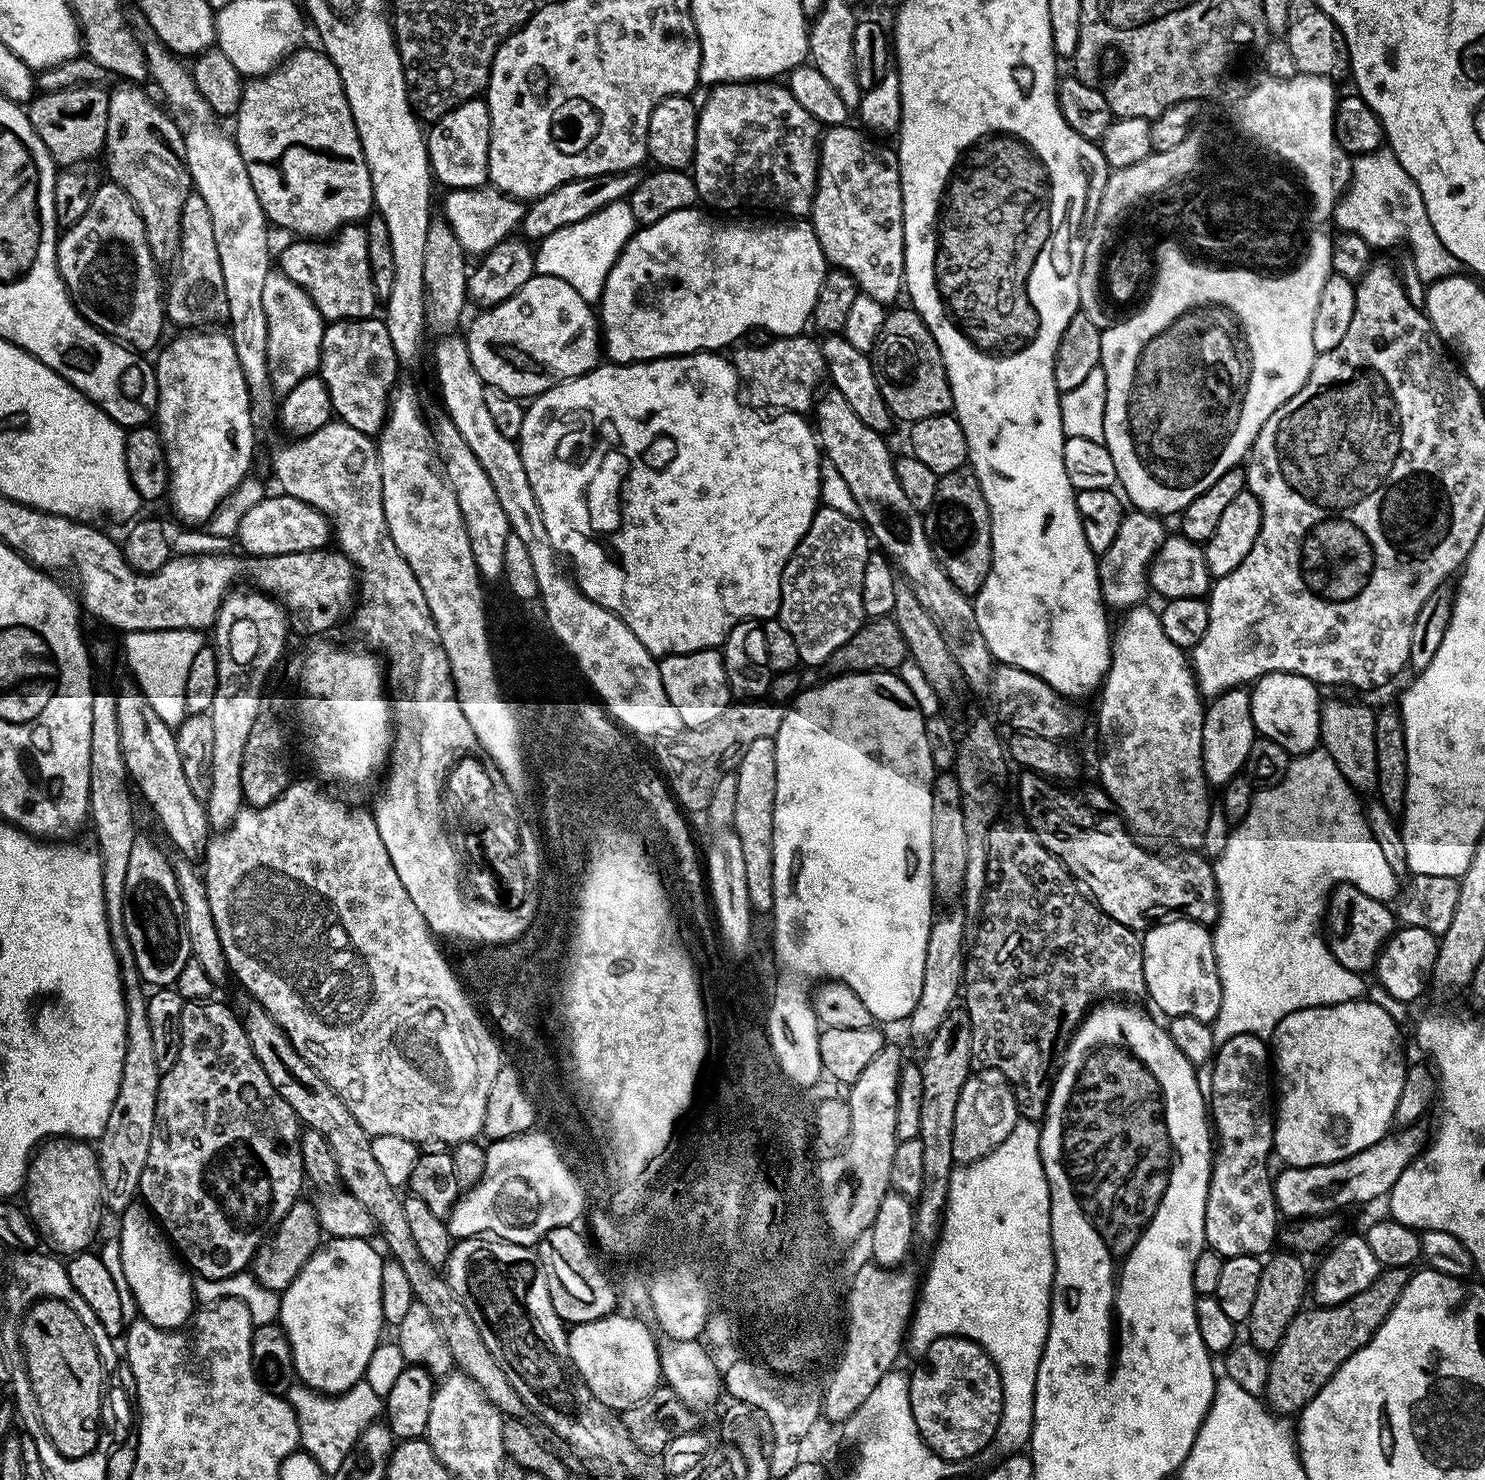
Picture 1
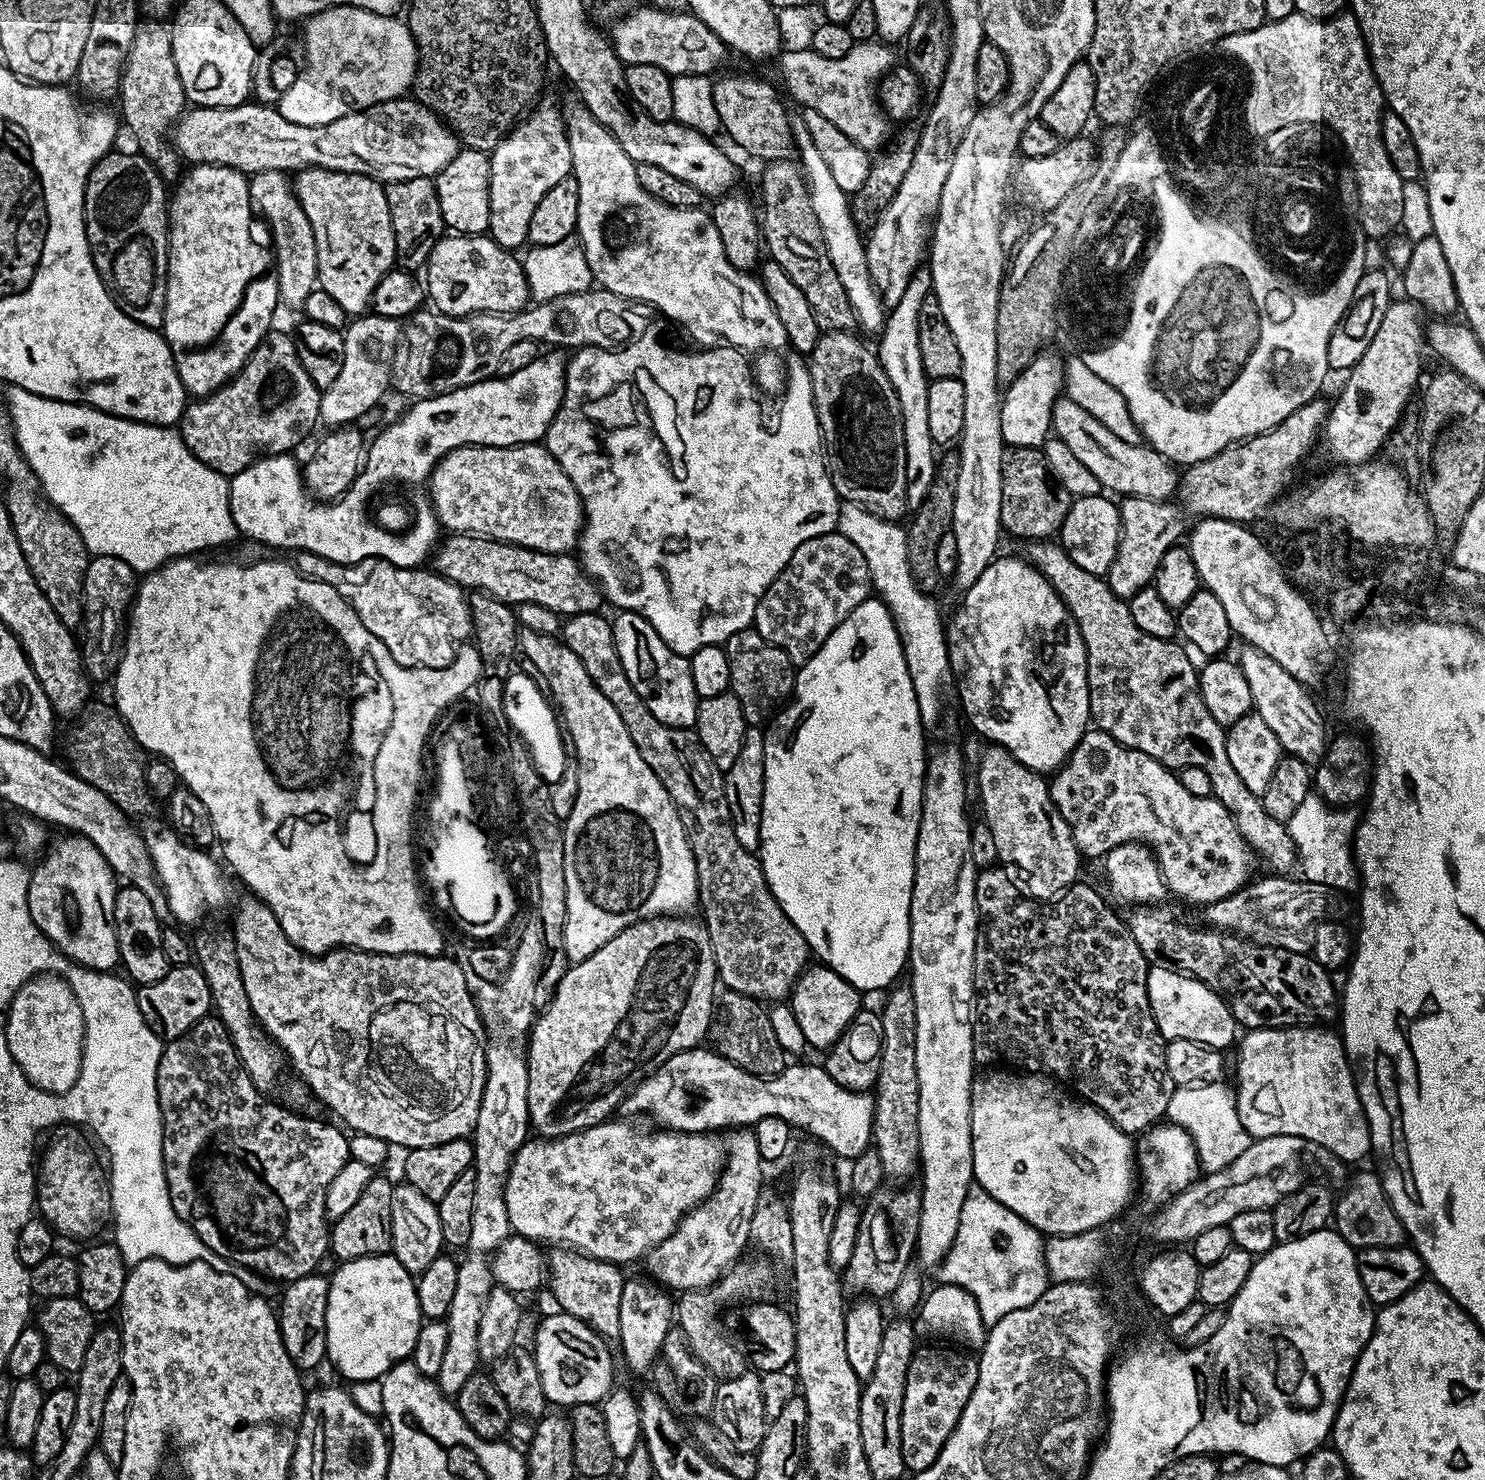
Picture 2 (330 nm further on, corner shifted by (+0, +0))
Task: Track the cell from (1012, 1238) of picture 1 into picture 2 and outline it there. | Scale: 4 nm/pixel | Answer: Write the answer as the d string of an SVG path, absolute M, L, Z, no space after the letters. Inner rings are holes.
M979 1186L972 1187L966 1194L966 1202L962 1202L962 1218L958 1218L958 1232L954 1234L954 1242L944 1256L944 1263L939 1265L939 1279L945 1284L957 1284L966 1290L978 1302L978 1310L982 1314L985 1325L997 1324L1010 1310L1022 1310L1022 1306L1030 1306L1042 1298L1042 1294L1050 1287L1048 1267L1044 1261L1045 1237L1034 1226L1030 1226L1014 1210L1006 1210L1002 1202L990 1198L986 1190Z

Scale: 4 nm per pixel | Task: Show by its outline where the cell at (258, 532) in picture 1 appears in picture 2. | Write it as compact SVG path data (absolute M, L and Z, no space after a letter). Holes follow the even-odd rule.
M543 443L515 444L509 448L486 448L483 446L469 446L466 448L455 448L450 450L436 464L436 468L430 477L432 493L430 499L432 508L436 511L436 519L441 525L448 527L449 533L467 532L474 536L489 536L491 540L501 540L507 544L517 544L530 550L539 552L567 552L571 553L579 545L580 534L584 526L584 503L580 501L578 490L574 490L574 482L566 478L566 470L558 466L558 462L548 453Z

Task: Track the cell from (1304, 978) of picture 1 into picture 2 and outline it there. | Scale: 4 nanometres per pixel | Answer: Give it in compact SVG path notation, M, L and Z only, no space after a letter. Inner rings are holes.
M1312 793L1306 796L1297 813L1288 821L1288 832L1295 842L1303 877L1318 882L1334 892L1352 891L1358 884L1358 869L1354 855L1354 837L1359 824L1359 813L1351 808L1333 808L1320 796Z

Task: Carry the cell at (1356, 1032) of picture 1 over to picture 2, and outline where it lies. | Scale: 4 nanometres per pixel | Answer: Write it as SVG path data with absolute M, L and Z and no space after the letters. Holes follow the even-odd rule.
M1301 1026L1299 1028L1253 1028L1243 1033L1240 1044L1240 1057L1236 1060L1236 1105L1238 1106L1238 1118L1242 1118L1242 1126L1246 1126L1249 1137L1259 1138L1261 1136L1297 1136L1306 1138L1318 1146L1333 1152L1338 1159L1345 1162L1360 1160L1364 1155L1372 1152L1372 1135L1368 1129L1368 1119L1364 1113L1364 1107L1360 1101L1360 1095L1356 1089L1356 1078L1354 1069L1348 1062L1348 1054L1344 1050L1344 1041L1339 1035L1336 1036L1324 1026Z

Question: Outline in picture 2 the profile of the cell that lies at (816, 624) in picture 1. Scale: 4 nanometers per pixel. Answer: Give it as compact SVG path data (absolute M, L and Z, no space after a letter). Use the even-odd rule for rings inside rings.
M839 530L802 542L758 602L758 606L774 610L774 628L770 628L768 641L781 648L793 665L803 664L863 600L869 599L871 588L872 579L862 550Z

